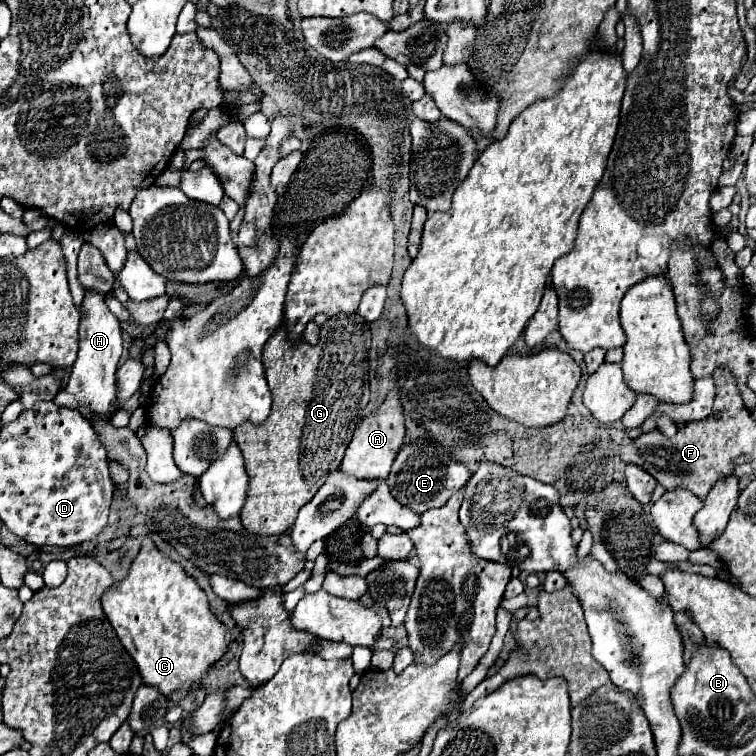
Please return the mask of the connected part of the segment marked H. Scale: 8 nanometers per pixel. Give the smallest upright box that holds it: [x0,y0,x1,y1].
[55,292,123,420]

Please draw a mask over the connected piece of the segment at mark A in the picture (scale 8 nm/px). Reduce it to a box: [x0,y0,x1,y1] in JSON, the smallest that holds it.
[341,390,405,480]

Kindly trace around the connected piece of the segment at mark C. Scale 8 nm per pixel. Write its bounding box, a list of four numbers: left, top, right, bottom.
[101,538,231,704]

